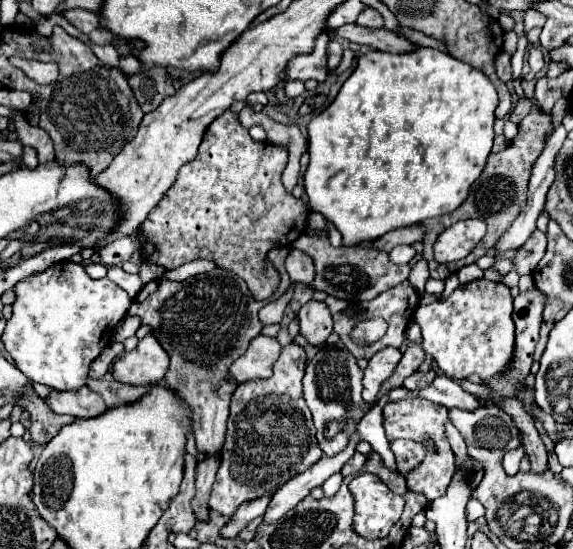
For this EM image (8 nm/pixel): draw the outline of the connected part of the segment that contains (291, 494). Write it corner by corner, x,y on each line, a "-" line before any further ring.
355,432
355,438
351,438
347,450
343,450
343,454
337,454
333,458
323,456
319,462
315,462
315,466
311,466
311,470
299,474
297,478
291,478
291,482
285,482
271,498
265,514
263,514
263,522
277,522
279,518
283,518
297,502
301,502
305,496
309,496
309,492
317,486
321,486
331,474
339,472
341,466
355,454
355,444
361,438

